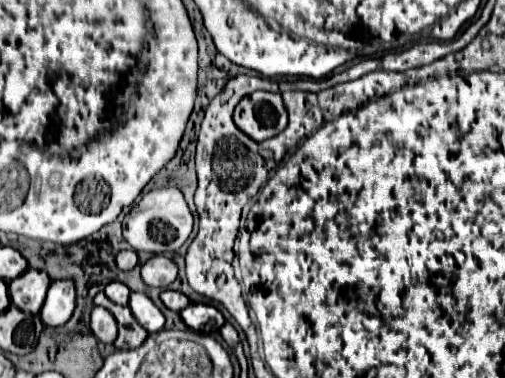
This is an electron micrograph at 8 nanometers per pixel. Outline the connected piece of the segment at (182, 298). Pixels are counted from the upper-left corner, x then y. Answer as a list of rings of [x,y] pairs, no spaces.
[[[172,289],[162,291],[160,299],[162,299],[162,303],[164,303],[170,311],[176,311],[176,313],[190,305],[190,299],[188,299],[184,293],[180,293],[180,291],[172,291]]]

